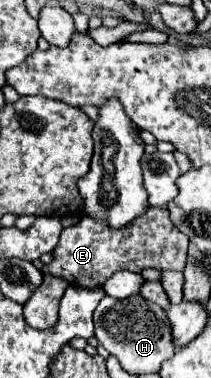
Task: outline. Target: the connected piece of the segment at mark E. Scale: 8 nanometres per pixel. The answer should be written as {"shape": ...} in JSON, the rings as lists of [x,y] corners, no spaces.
{"shape":[[[149,207],[145,215],[139,215],[133,219],[133,223],[129,223],[129,227],[121,227],[121,231],[113,231],[113,227],[97,223],[97,219],[91,219],[91,215],[81,215],[77,225],[63,229],[61,239],[51,253],[53,261],[43,265],[41,273],[61,277],[69,281],[69,285],[97,289],[121,269],[135,273],[149,267],[159,271],[183,271],[187,261],[187,243],[189,239],[173,225],[165,207]]]}

